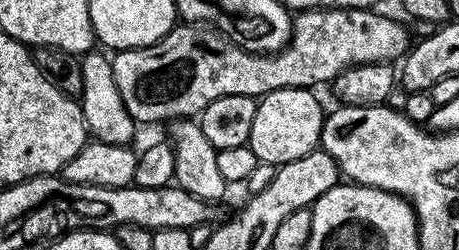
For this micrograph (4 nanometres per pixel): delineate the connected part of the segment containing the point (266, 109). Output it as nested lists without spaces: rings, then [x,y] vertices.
[[[276,89],[258,100],[248,143],[258,161],[280,167],[303,159],[303,155],[320,146],[327,113],[321,110],[321,101],[315,94],[313,89]]]

